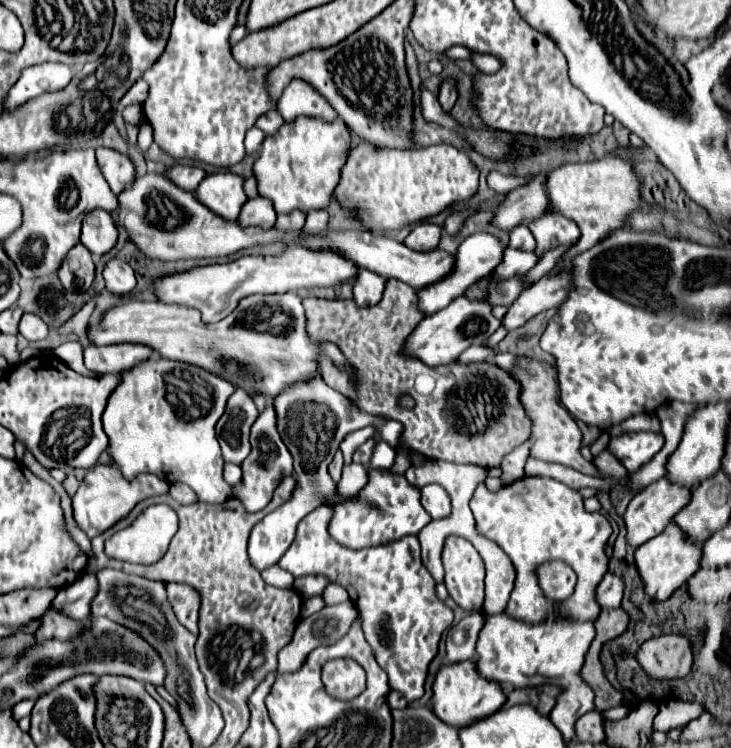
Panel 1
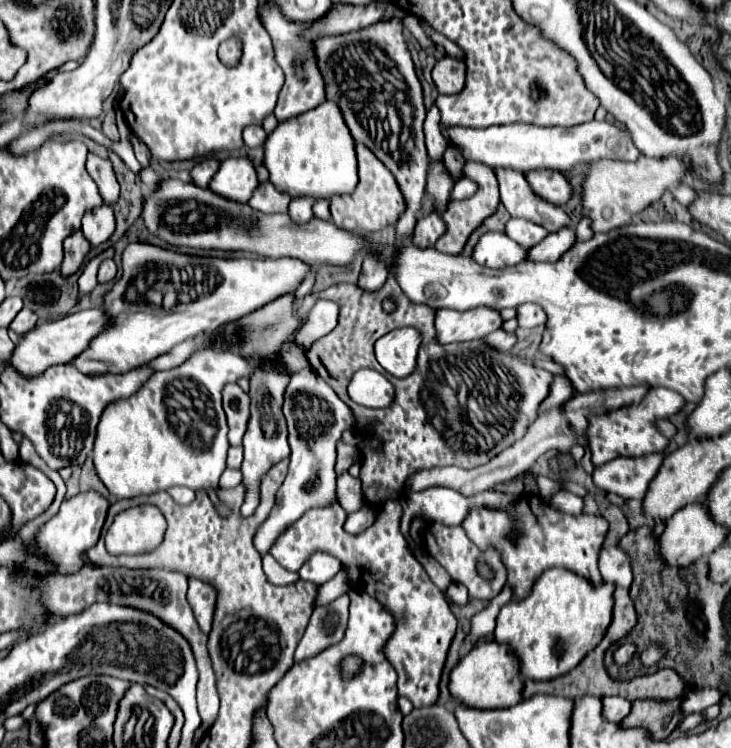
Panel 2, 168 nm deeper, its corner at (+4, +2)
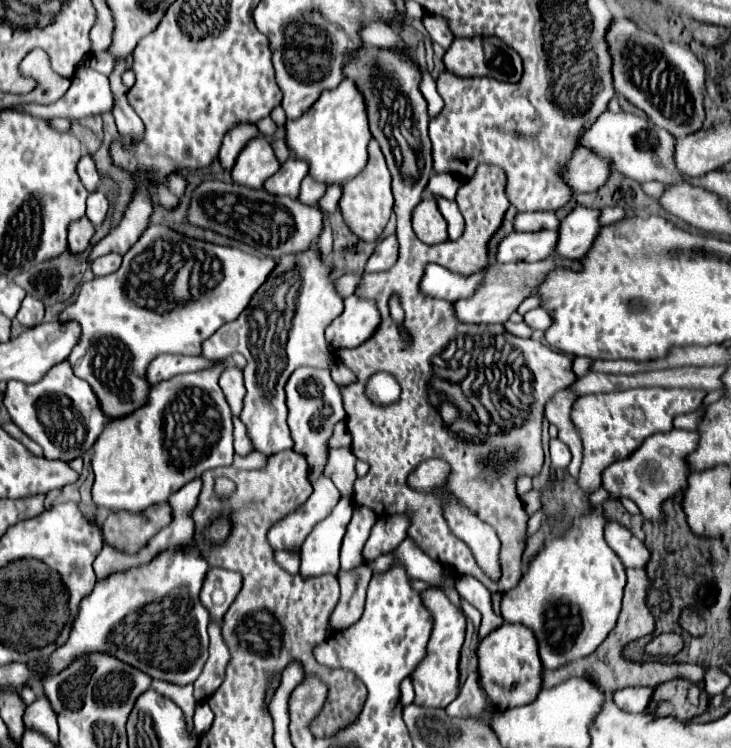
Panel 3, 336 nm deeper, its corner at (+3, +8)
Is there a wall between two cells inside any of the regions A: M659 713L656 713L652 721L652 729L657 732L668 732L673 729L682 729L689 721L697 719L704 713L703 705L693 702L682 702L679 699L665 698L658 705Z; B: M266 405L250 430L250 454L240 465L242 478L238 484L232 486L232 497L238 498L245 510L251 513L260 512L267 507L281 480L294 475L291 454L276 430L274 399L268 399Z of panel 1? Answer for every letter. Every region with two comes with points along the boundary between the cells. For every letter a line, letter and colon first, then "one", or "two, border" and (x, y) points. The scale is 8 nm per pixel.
A: one
B: one

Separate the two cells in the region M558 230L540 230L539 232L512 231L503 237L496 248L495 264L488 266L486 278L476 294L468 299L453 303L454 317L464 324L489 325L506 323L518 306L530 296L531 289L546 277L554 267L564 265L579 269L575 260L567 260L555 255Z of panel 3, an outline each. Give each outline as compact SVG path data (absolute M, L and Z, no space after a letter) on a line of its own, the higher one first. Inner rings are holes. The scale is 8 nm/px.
M540 230L539 232L512 231L503 237L496 248L496 260L499 264L533 263L555 255L558 230Z
M551 255L539 262L495 264L488 266L486 278L477 290L476 294L468 299L460 299L453 303L454 317L464 324L489 325L506 323L511 314L518 309L518 306L530 296L531 289L546 277L546 274L554 267L564 265L567 268L579 269L579 263L575 260L567 260L558 255Z

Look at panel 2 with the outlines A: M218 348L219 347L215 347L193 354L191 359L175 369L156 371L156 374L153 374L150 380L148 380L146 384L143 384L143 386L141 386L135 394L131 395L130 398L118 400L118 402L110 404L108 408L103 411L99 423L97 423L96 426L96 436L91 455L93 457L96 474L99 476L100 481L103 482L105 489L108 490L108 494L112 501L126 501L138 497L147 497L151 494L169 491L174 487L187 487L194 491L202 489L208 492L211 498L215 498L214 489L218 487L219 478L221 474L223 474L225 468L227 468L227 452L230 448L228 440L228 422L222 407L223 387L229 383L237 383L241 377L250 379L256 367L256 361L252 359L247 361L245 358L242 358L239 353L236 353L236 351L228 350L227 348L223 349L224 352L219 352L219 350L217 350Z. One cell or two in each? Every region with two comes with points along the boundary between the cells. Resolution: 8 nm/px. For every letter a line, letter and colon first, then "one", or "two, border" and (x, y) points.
A: one

